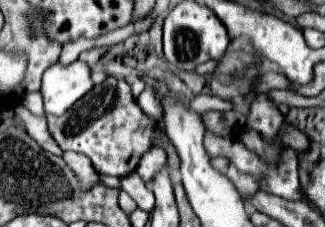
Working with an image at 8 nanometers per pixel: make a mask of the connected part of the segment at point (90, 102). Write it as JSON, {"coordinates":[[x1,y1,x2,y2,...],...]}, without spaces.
{"coordinates":[[113,80,113,86,95,86,87,92,71,112,51,118,47,116,47,126,55,142,63,150,81,152,91,158,95,170,99,174,109,176,127,176,133,172,143,156,151,146,157,146,157,128,159,124,153,118,147,118,141,108,137,106,131,88,125,80]]}

